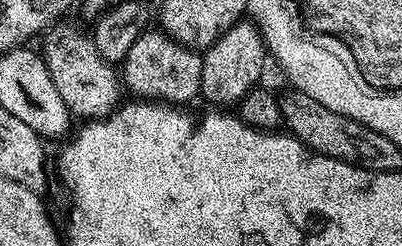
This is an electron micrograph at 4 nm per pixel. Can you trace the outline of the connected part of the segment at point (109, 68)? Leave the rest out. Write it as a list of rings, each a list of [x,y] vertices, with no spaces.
[[[60,20],[49,26],[43,35],[42,57],[50,72],[50,80],[54,80],[58,96],[62,96],[73,115],[78,114],[86,120],[99,120],[111,114],[121,101],[122,82],[117,67],[105,60],[96,47],[95,37],[89,31],[87,34],[82,27],[64,21],[68,20]]]

